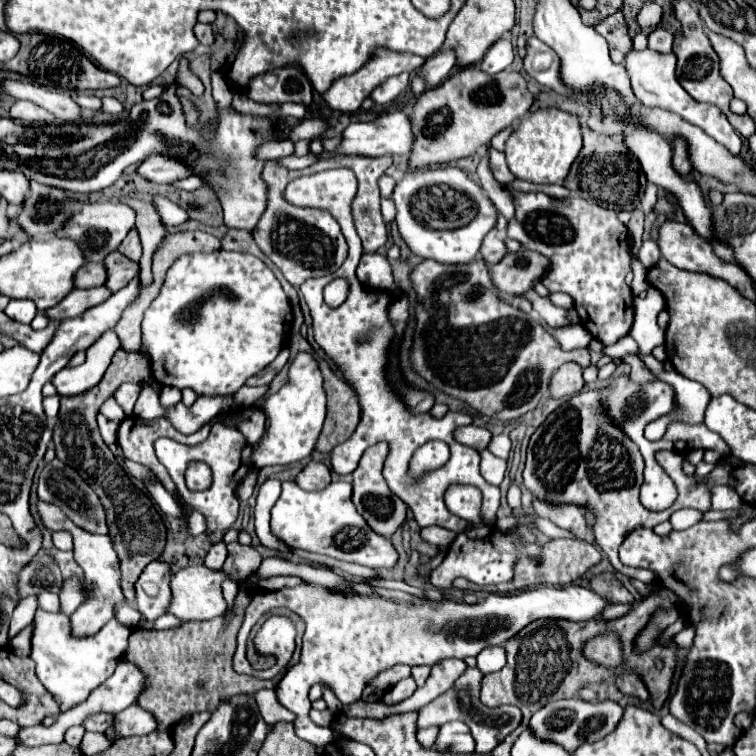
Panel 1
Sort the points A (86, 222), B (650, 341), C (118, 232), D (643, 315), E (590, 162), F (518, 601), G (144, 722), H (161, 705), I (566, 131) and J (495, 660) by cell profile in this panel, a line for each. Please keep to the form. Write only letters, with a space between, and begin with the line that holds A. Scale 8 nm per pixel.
A C
B D
E
F
G
H
I
J

